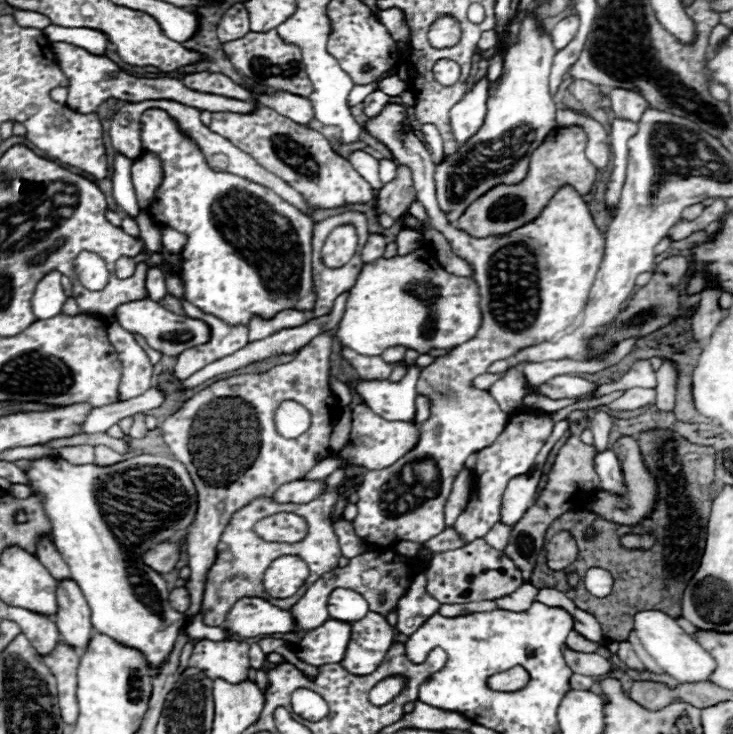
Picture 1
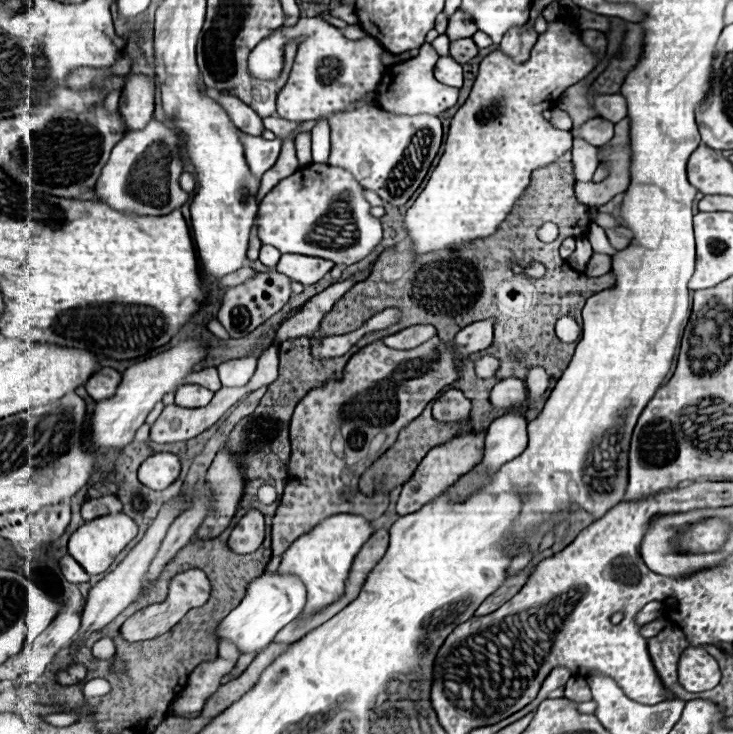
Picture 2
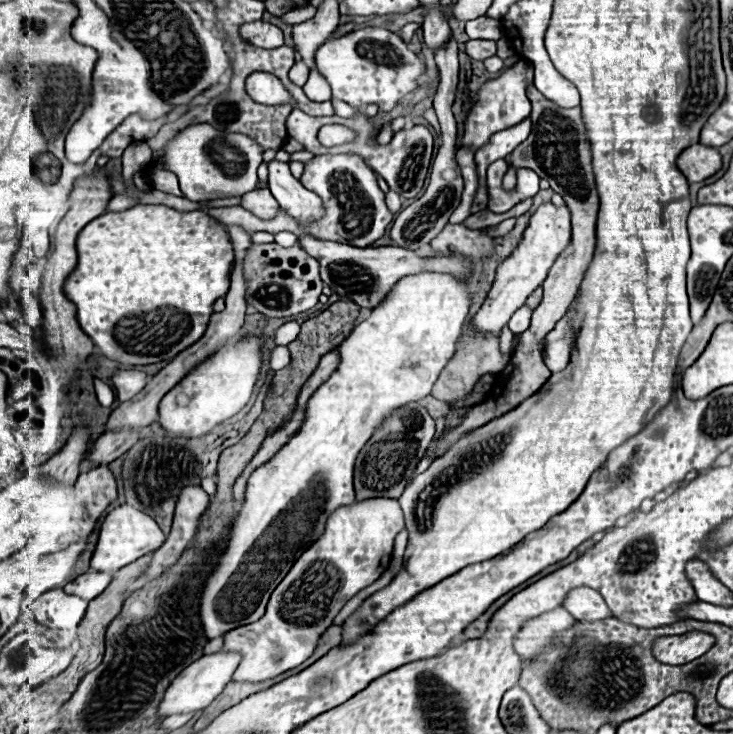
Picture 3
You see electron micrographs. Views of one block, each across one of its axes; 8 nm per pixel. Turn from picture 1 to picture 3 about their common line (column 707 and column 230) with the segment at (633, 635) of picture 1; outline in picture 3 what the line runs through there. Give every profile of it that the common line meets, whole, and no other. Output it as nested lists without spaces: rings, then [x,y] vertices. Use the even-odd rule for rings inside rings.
[[[214,652],[208,656],[202,656],[198,662],[192,662],[174,682],[168,686],[166,696],[160,706],[162,716],[172,716],[172,714],[182,714],[182,712],[196,712],[204,710],[222,690],[224,686],[232,680],[232,674],[236,672],[238,664],[242,660],[242,654],[232,654],[232,652]]]

